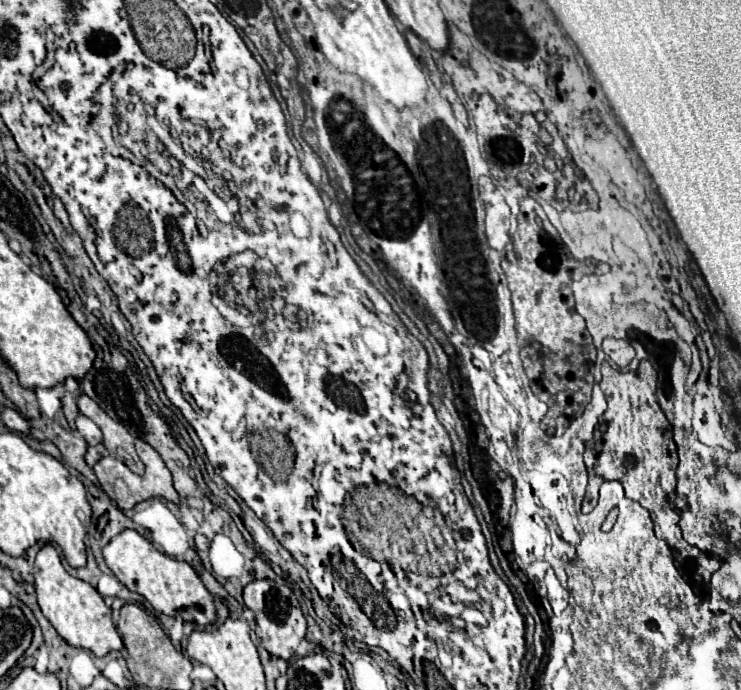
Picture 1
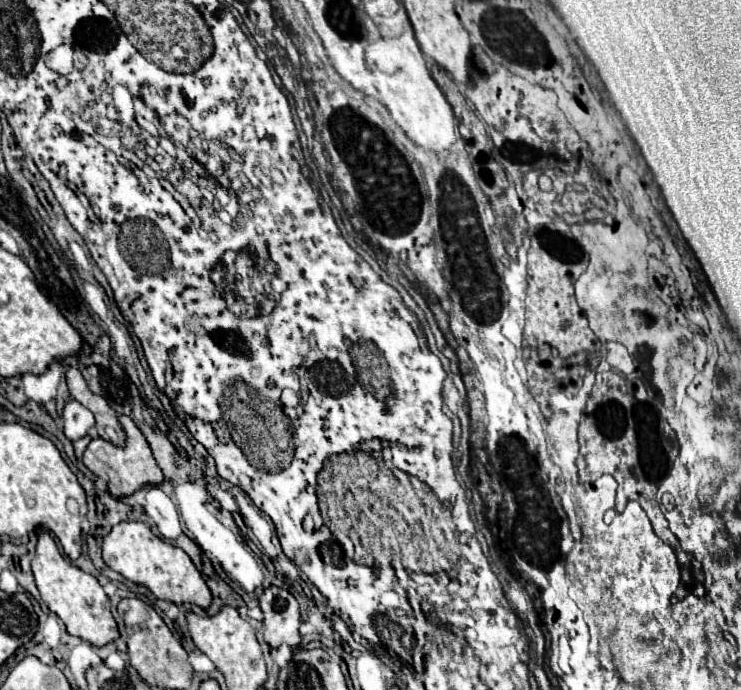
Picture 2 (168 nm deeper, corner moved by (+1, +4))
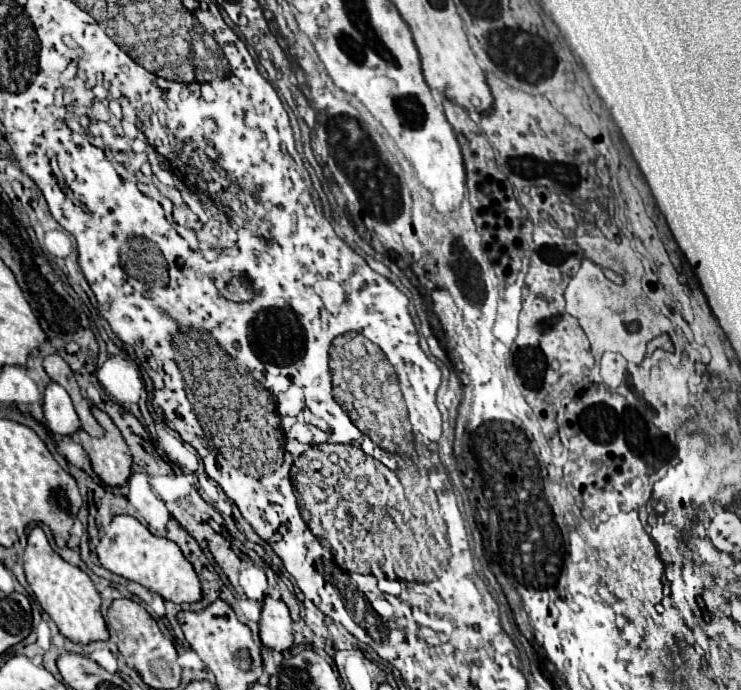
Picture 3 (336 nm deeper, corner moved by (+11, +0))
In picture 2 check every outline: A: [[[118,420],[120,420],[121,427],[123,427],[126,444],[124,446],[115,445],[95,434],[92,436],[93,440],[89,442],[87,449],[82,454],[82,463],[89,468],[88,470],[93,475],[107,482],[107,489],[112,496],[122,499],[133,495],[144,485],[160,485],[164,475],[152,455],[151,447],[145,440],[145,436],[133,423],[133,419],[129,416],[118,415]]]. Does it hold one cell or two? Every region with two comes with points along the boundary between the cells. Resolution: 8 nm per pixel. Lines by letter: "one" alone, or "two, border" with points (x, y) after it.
A: one

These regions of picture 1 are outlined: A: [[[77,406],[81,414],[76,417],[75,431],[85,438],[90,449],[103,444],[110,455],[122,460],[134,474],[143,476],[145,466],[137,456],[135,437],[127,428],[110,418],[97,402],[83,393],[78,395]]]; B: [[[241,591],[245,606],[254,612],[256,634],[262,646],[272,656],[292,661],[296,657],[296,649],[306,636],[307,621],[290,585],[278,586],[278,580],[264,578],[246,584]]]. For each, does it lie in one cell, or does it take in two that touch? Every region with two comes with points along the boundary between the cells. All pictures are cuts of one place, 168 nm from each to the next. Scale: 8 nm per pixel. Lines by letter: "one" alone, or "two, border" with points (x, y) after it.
A: two, border (81, 414), (89, 417), (97, 425), (102, 434), (103, 443)
B: one

